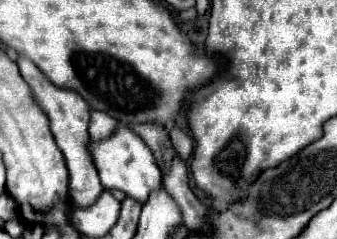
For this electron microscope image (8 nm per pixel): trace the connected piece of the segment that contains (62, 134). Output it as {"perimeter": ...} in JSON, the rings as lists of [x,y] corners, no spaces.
{"perimeter":[[[22,55],[18,59],[18,67],[20,67],[20,75],[24,77],[24,81],[32,89],[32,97],[36,97],[36,103],[48,115],[56,145],[64,153],[64,159],[66,159],[66,165],[70,171],[70,199],[72,199],[72,203],[78,207],[92,205],[102,193],[102,183],[98,181],[98,171],[94,169],[94,161],[90,161],[90,149],[86,149],[86,145],[90,143],[90,133],[88,133],[90,113],[92,113],[90,103],[86,103],[86,99],[82,99],[72,89],[56,87],[52,81],[48,81],[48,77],[30,59],[26,59]]]}

